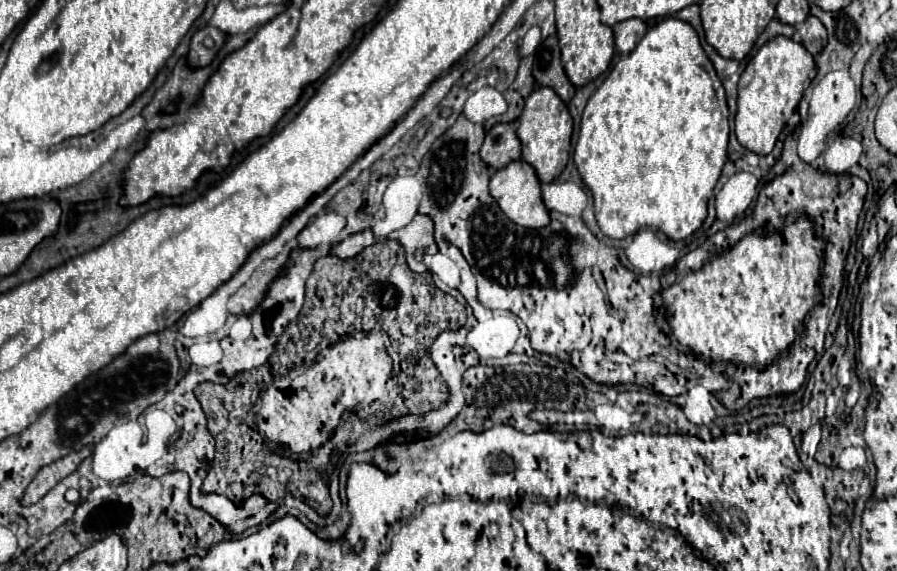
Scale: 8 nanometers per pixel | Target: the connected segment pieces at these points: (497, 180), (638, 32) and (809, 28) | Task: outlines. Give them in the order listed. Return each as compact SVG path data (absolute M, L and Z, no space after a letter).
M513 161L507 167L495 171L491 177L491 183L489 183L489 193L499 203L501 211L513 223L527 227L527 229L541 229L551 223L551 217L549 217L549 211L545 209L545 203L541 197L541 183L537 179L537 173L531 167L529 169L527 167L529 165L525 165L523 161Z
M627 19L627 21L621 21L619 25L615 25L613 31L615 31L617 49L621 53L631 53L631 49L635 49L635 45L647 33L647 25L641 19Z
M809 15L807 21L799 23L799 25L797 25L797 31L799 31L799 35L801 35L801 43L803 43L803 45L807 47L807 51L811 51L813 55L817 55L817 53L827 45L827 29L825 29L825 25L823 25L817 17L813 17L813 15Z

